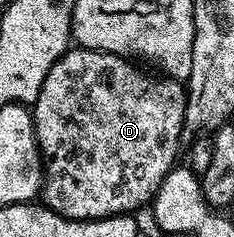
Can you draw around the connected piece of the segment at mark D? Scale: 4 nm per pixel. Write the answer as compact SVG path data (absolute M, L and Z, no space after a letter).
M74 46L55 62L49 75L44 78L38 99L32 104L32 115L47 174L44 186L44 197L46 196L44 204L58 215L66 216L69 220L101 220L104 216L133 213L135 211L133 208L138 208L141 204L149 205L153 201L163 177L170 172L171 168L175 167L177 160L174 159L178 156L178 135L182 132L182 123L185 125L188 120L187 89L177 80L159 78L157 75L149 76L148 73L141 72L137 67L141 68L125 56L117 56L111 52L99 52L96 48Z

